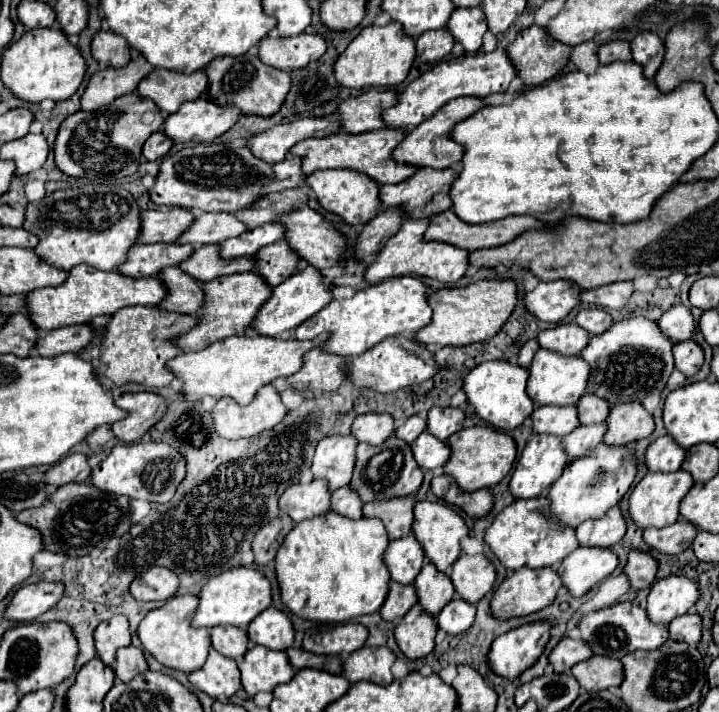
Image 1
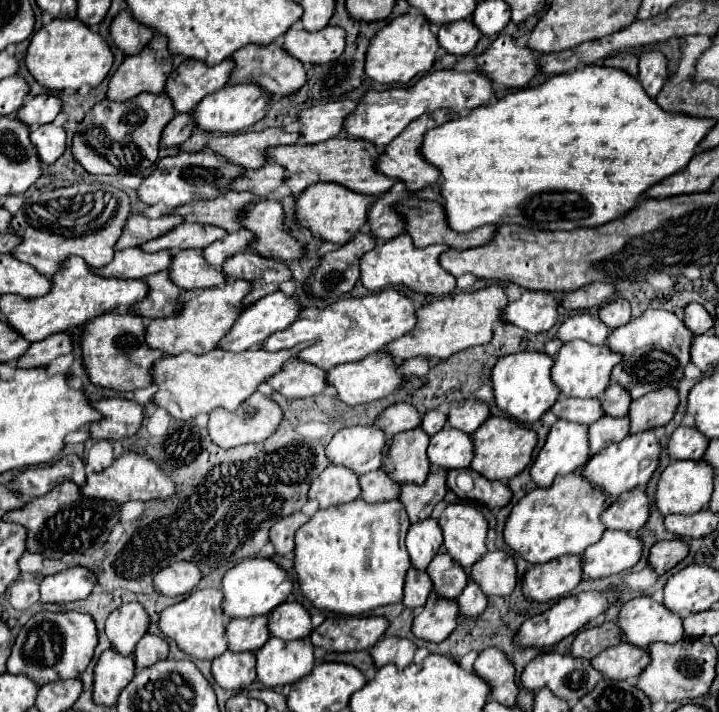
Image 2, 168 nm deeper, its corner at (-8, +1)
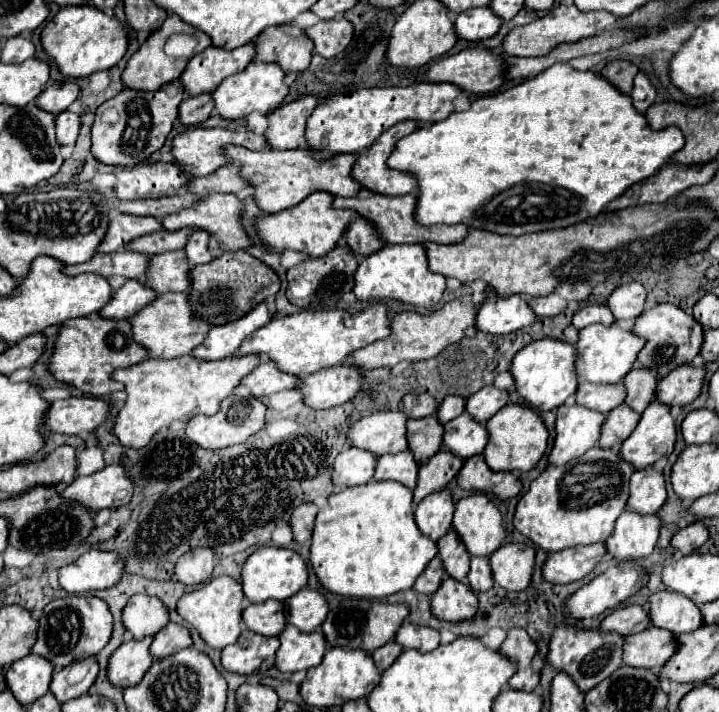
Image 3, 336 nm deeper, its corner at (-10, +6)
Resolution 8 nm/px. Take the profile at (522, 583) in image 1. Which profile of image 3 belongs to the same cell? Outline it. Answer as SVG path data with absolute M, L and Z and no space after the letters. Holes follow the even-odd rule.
M591 544L591 546L575 546L555 554L549 554L543 576L553 584L569 584L587 576L607 554L605 544Z

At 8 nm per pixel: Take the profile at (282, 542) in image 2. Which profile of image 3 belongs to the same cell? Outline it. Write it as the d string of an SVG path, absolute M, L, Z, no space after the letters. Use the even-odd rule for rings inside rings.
M301 504L299 508L295 508L295 512L291 516L291 526L293 526L295 540L299 544L303 544L305 540L311 538L317 512L319 512L319 508L315 504Z

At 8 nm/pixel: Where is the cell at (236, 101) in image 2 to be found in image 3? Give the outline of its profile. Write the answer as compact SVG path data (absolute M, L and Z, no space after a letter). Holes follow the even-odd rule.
M251 62L243 72L237 72L231 78L225 78L213 92L213 100L215 100L215 110L219 112L221 118L237 120L237 118L249 116L251 112L269 114L283 102L287 94L289 94L289 86L285 86L285 72L281 70L279 64Z

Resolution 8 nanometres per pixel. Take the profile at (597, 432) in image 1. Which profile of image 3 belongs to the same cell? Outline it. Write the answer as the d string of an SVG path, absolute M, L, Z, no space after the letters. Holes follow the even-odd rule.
M627 404L617 406L607 416L607 420L603 424L599 444L603 448L619 448L623 444L623 440L627 440L631 436L631 432L635 430L639 420L641 420L641 414L637 414L635 410L627 408Z

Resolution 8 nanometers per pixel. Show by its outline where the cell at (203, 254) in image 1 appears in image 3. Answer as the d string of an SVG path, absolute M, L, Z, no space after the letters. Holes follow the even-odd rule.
M183 250L155 254L155 256L149 256L145 284L147 284L147 288L153 288L157 294L187 292L189 270L191 270L191 266L189 266Z

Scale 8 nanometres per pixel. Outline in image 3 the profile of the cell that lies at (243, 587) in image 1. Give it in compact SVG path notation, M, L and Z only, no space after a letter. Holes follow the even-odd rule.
M263 546L255 550L245 566L243 566L243 592L245 598L251 602L265 602L265 600L287 600L295 592L299 592L309 580L307 562L295 550Z

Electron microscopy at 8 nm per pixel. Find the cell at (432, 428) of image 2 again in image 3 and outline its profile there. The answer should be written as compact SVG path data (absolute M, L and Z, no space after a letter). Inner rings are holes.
M447 396L437 410L437 418L439 418L439 422L445 424L463 412L465 412L465 398L463 396Z

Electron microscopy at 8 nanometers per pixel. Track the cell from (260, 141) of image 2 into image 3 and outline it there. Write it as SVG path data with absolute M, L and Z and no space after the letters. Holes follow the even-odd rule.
M189 128L173 138L171 154L173 154L173 162L179 164L183 172L199 178L199 176L207 176L215 172L217 168L229 162L229 158L223 154L225 144L235 144L235 146L243 146L249 150L263 150L265 148L263 140L265 138L255 132L235 132L235 130L225 130L225 128Z

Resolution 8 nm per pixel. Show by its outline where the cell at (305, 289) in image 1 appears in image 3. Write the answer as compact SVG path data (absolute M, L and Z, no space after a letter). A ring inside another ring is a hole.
M263 302L241 320L211 328L203 344L199 344L191 352L191 356L195 356L197 360L223 360L227 356L233 356L235 350L241 346L241 342L247 336L251 336L255 330L265 326L269 320L271 320L271 314L267 312L267 306Z

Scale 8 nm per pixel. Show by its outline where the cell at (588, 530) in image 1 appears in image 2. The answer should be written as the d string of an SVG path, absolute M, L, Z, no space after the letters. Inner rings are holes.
M633 489L629 493L623 493L615 503L611 503L601 513L601 523L605 529L613 531L629 531L637 533L649 517L649 499L645 491Z

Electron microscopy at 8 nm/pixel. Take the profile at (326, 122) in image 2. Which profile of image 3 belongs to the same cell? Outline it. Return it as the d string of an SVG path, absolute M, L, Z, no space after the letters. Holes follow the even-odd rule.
M305 96L285 106L279 106L275 112L267 114L267 122L269 122L269 128L265 132L267 146L277 150L301 148L305 144L305 136L303 136L305 122L319 102L321 100L313 96Z

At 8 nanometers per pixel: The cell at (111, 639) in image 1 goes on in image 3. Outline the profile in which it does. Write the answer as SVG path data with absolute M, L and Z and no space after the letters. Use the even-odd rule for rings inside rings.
M135 594L131 596L131 600L123 610L123 624L133 634L135 640L157 634L161 628L167 626L167 622L169 622L169 610L155 596Z

